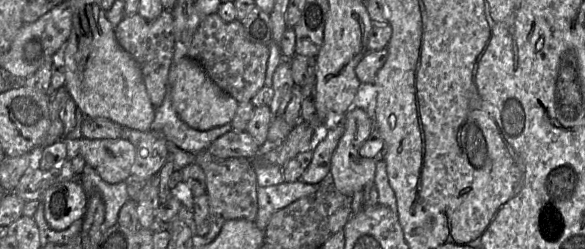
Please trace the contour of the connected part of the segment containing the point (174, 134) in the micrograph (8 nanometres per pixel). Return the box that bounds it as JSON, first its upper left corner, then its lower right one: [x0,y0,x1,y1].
[151,65,232,153]

